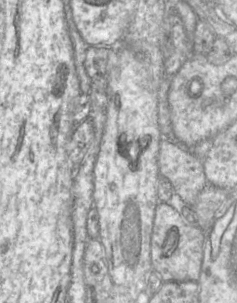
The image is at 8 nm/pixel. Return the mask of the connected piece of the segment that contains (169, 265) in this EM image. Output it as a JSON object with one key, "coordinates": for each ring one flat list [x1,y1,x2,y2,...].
{"coordinates":[[167,202,156,206,153,230,150,240,150,257,152,270,162,282,197,281,200,276,205,232,197,224,184,220,180,212]]}

